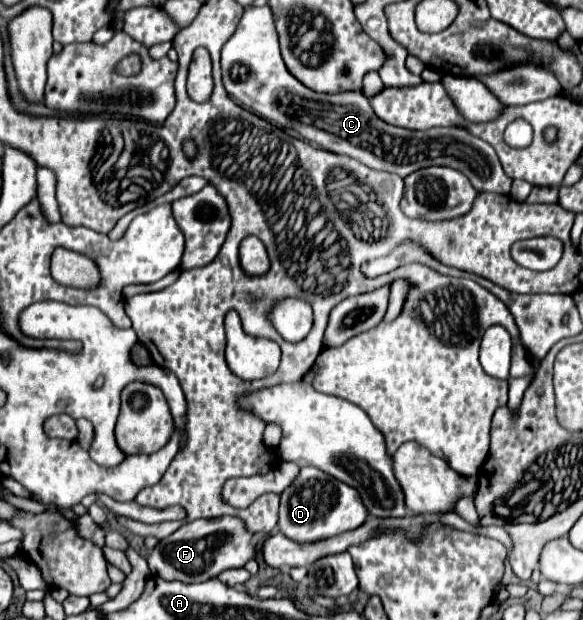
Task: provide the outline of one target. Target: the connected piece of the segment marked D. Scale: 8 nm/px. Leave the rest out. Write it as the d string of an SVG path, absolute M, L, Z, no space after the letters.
M302 467L296 481L280 495L278 527L296 543L312 543L360 527L366 515L368 511L356 489L350 489L346 483L328 477L328 473L320 473L316 467Z

